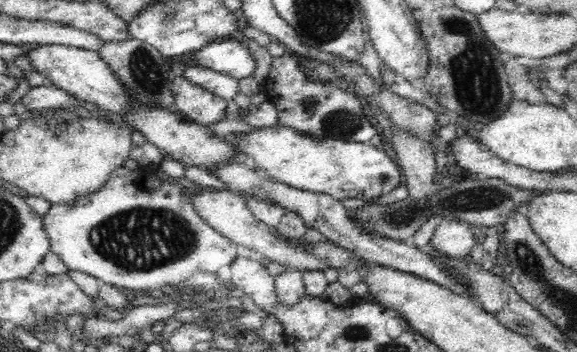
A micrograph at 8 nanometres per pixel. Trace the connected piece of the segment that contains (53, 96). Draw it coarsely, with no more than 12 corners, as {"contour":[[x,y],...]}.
{"contour":[[55,85],[32,87],[20,99],[30,112],[73,105],[85,101]]}

